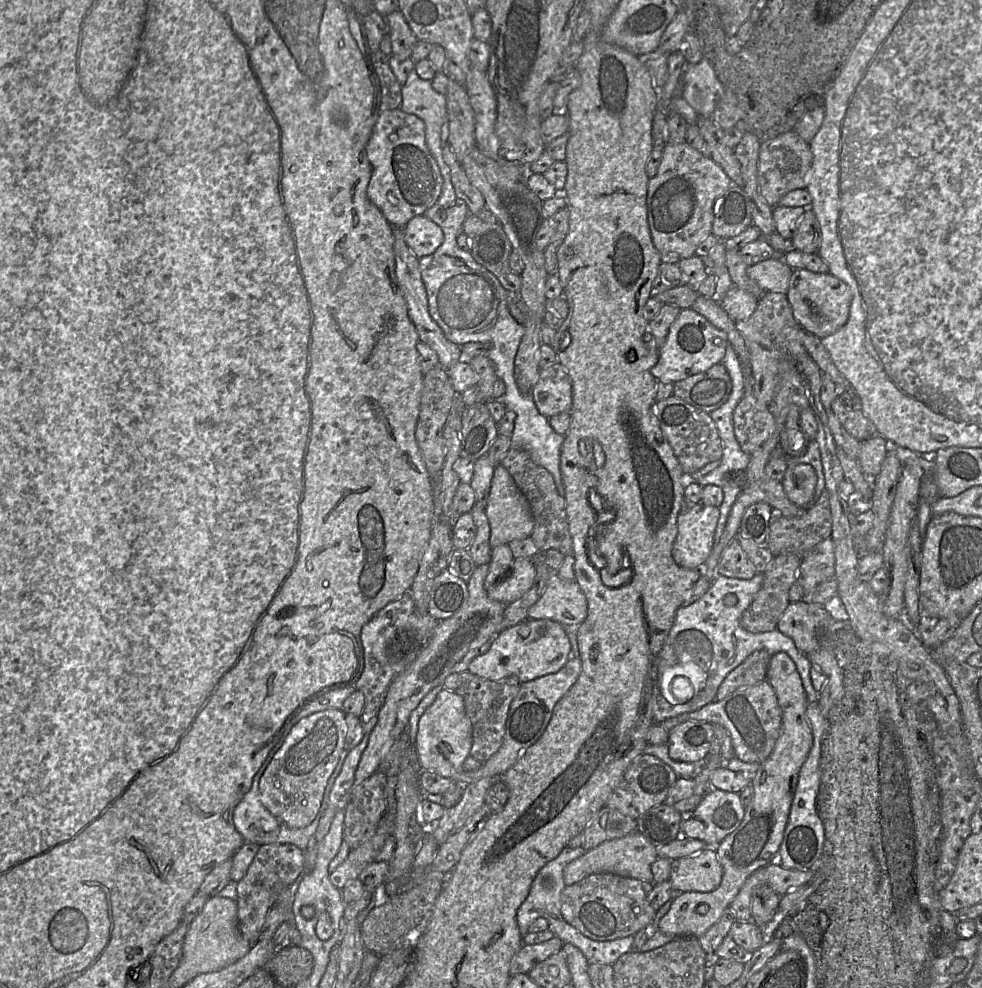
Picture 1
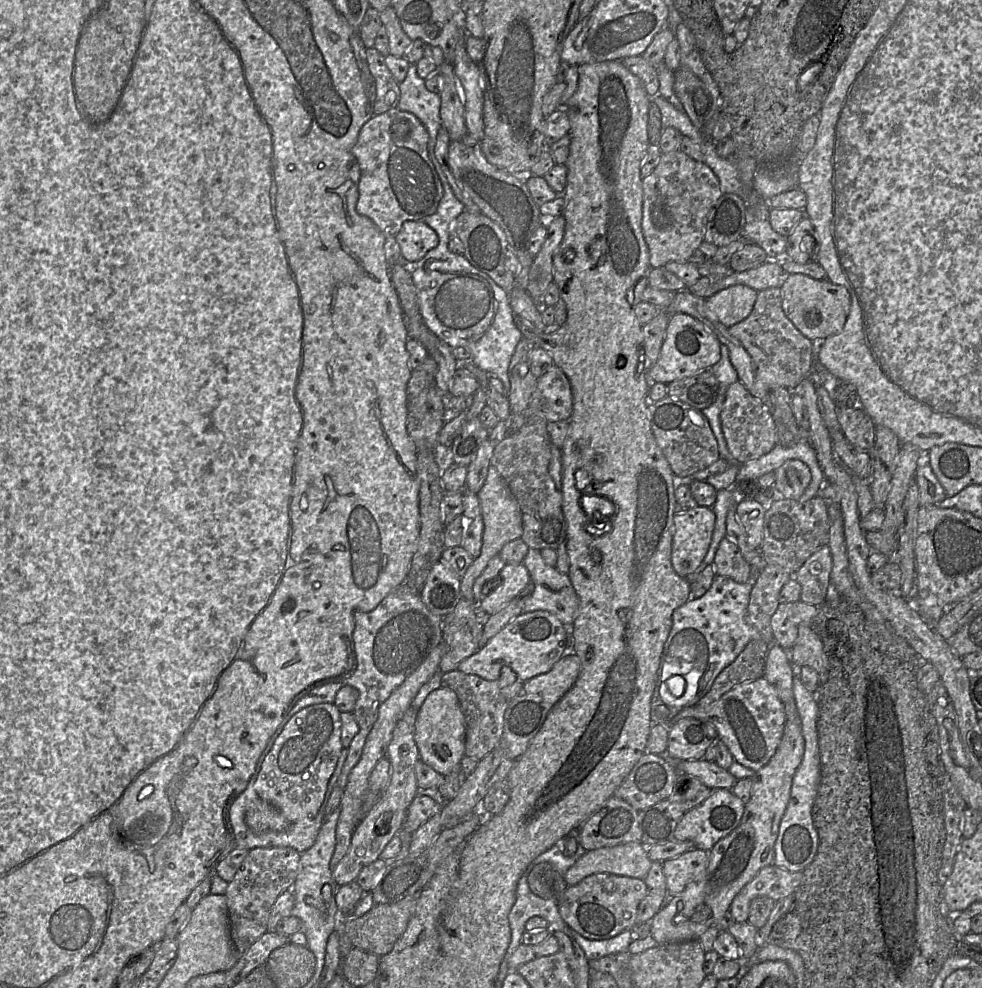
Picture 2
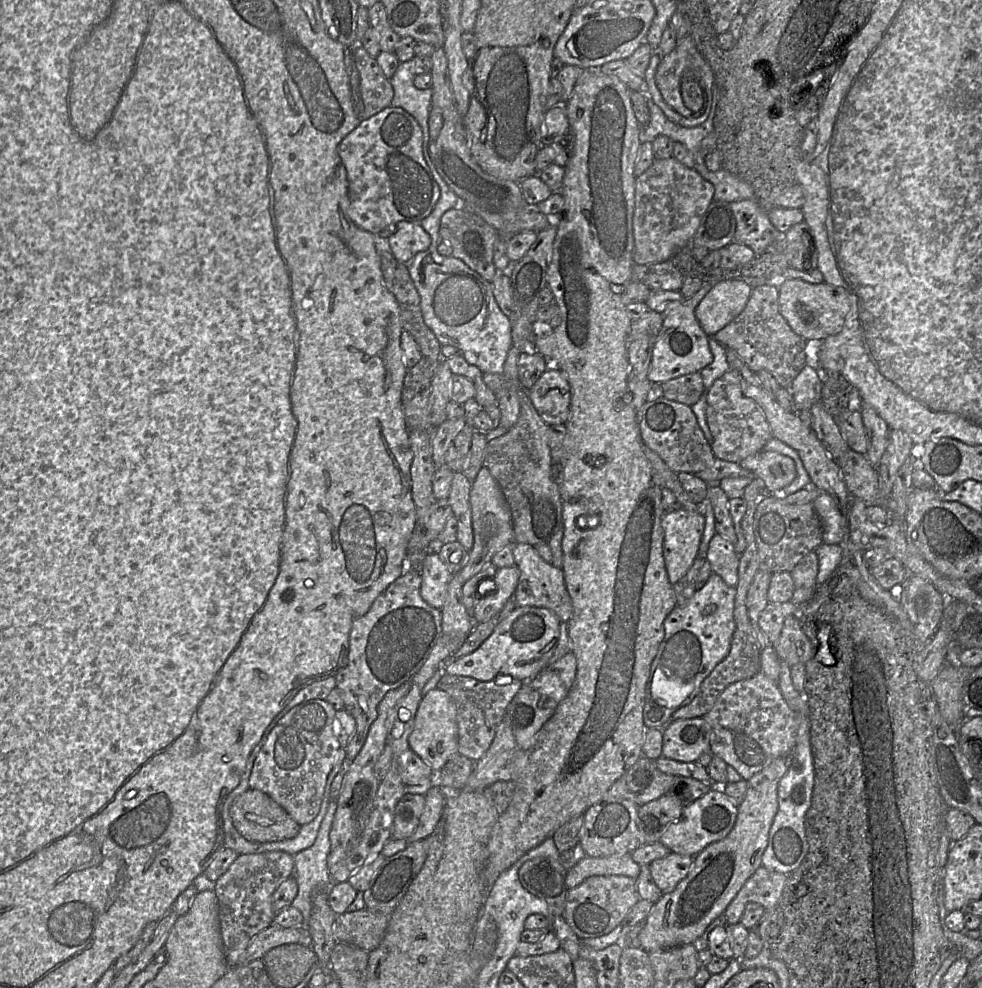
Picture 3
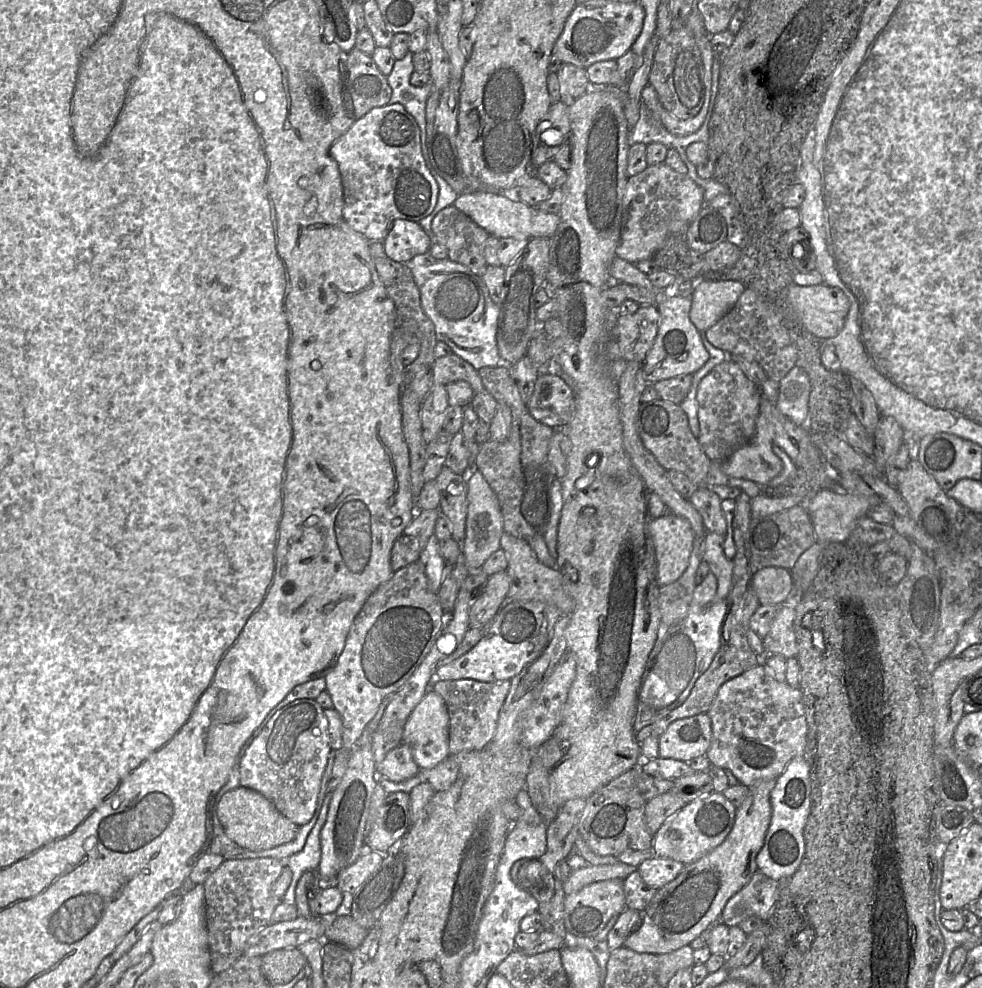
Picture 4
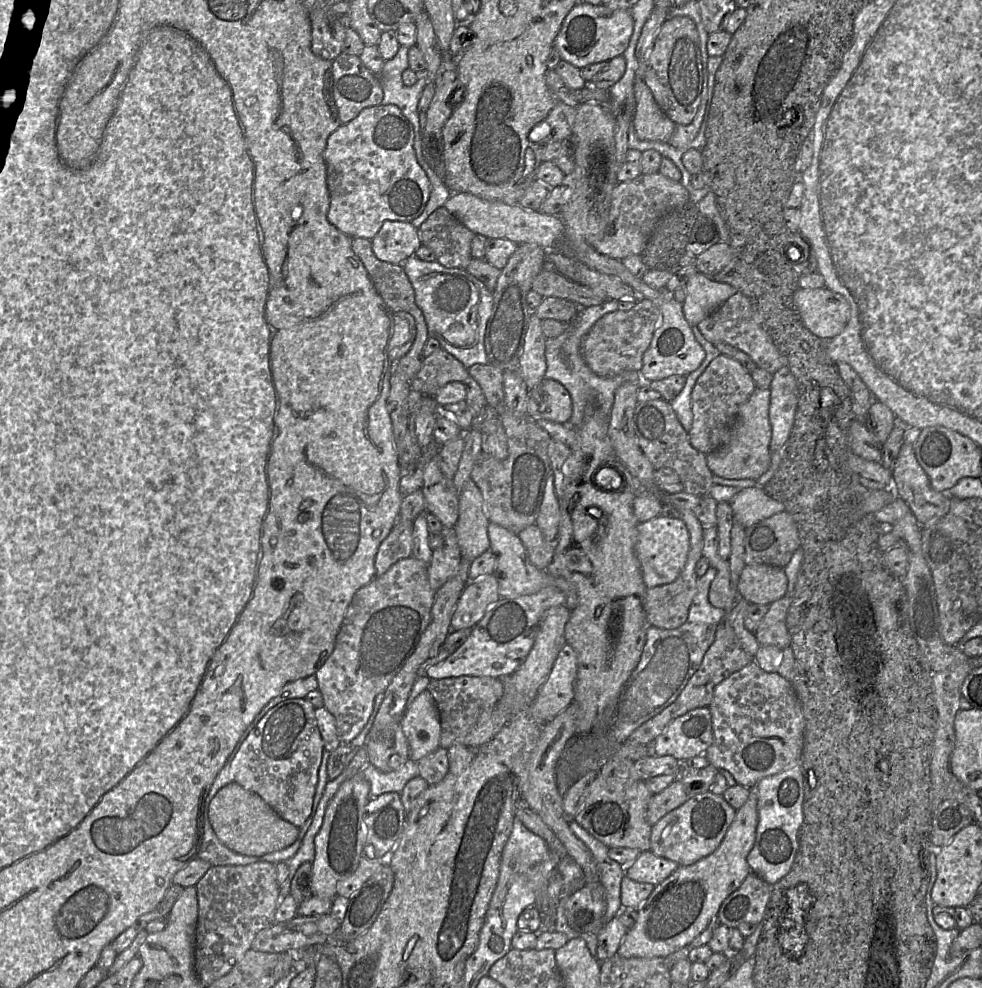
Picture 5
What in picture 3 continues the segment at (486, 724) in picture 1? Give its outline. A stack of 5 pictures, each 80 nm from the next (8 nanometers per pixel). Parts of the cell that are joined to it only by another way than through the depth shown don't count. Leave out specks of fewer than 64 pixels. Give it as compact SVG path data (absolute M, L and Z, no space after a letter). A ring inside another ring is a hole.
M443 674L438 682L437 689L447 692L456 706L456 719L458 726L458 752L476 762L484 756L490 747L496 729L503 721L507 707L514 696L521 689L523 682L510 676L504 680L480 681L471 677Z

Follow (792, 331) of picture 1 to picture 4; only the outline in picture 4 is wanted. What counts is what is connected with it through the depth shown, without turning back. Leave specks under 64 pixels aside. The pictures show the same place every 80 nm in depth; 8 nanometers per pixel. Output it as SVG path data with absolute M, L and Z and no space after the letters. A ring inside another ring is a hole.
M745 289L733 308L705 331L706 339L726 354L739 355L757 362L768 378L779 383L796 366L798 352L788 330L782 325L780 312L772 300Z

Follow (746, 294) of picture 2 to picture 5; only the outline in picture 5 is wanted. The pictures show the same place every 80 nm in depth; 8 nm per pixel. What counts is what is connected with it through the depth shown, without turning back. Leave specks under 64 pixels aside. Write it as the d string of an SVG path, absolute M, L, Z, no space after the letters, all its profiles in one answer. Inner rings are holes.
M700 272L689 278L685 290L683 313L691 327L696 327L728 298L737 293L731 285L713 281Z

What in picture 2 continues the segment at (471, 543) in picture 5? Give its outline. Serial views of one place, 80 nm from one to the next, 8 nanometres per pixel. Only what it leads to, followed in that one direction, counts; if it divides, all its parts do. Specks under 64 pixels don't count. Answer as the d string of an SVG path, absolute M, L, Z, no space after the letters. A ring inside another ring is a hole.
M490 465L485 483L476 495L481 508L484 529L480 555L473 560L460 579L461 595L468 601L473 601L473 584L486 569L488 563L499 554L505 544L520 539L523 533L519 505L495 467Z

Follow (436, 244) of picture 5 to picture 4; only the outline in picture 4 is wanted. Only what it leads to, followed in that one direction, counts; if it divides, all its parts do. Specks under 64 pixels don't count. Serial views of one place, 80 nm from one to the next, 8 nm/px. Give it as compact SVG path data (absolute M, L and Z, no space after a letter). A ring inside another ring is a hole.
M453 205L440 210L431 223L431 242L443 246L447 258L466 266L481 276L488 264L484 258L484 243L490 236L483 228Z

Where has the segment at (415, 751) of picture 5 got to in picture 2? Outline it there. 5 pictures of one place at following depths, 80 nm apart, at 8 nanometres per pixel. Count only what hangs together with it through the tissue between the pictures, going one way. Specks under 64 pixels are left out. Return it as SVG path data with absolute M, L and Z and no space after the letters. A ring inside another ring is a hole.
M449 688L432 691L420 707L414 739L420 759L443 776L460 771L460 762L465 755L466 725L457 694Z

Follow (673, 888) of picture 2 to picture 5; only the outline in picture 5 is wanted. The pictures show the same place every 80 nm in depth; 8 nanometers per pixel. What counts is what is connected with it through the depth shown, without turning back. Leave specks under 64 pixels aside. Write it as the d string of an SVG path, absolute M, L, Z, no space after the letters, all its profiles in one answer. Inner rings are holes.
M644 851L624 869L624 875L633 881L656 886L670 876L678 867L678 863L672 860L659 857L651 851Z

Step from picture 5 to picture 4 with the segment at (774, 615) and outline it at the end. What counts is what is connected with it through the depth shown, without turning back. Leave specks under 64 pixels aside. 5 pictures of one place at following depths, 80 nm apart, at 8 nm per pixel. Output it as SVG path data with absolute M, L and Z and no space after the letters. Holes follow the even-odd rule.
M792 604L780 606L769 633L763 638L763 645L768 655L796 658L798 648L793 629L795 610Z

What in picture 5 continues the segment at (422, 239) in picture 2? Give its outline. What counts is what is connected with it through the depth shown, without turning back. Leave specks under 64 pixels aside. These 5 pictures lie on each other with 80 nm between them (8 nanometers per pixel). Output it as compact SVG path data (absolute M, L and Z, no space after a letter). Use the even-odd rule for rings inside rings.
M387 220L371 239L371 246L378 259L402 265L408 257L414 255L421 241L418 229L411 222Z

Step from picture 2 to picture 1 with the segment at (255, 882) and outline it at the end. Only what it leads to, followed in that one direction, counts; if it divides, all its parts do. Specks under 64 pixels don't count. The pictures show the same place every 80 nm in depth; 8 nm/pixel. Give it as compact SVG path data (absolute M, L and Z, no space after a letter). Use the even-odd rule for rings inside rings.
M263 844L260 845L257 854L247 869L245 876L237 883L237 915L239 930L242 936L254 944L259 940L262 927L268 912L273 908L279 894L294 887L296 881L304 873L304 851L293 844Z

